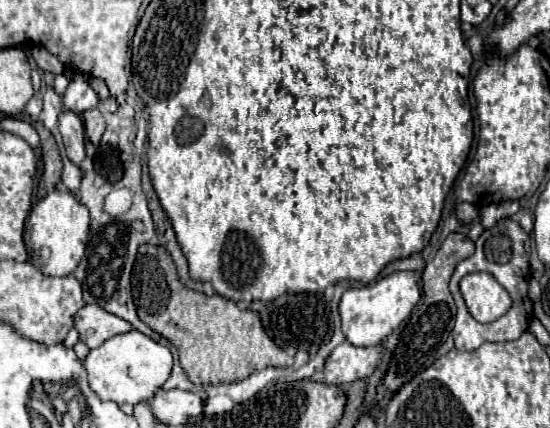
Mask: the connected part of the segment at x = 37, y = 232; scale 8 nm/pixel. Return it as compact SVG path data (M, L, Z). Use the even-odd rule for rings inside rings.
M54 190L46 198L38 200L30 212L28 218L30 226L30 238L34 250L40 254L42 266L40 270L46 276L68 276L76 270L86 242L88 242L88 228L90 228L90 216L88 208L80 204L80 200L70 190Z

